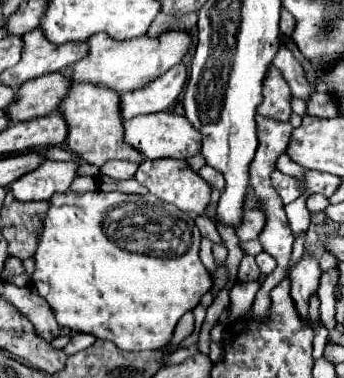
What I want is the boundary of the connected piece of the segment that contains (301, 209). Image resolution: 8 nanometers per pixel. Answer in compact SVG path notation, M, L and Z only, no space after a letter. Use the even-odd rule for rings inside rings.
M301 190L301 196L285 206L285 212L287 212L287 218L289 218L289 226L291 226L295 236L299 236L303 230L309 228L311 214L305 208L305 200L307 200L307 194L305 194L305 190Z

